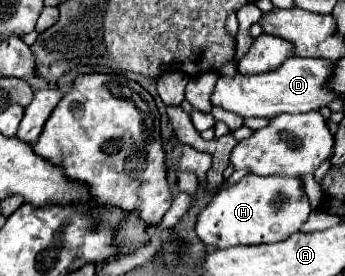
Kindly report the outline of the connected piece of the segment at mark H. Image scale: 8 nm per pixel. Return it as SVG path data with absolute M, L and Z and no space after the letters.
M245 175L239 183L225 185L219 193L215 193L209 205L199 213L195 231L205 245L219 249L233 245L275 243L297 233L309 213L311 205L301 179Z

